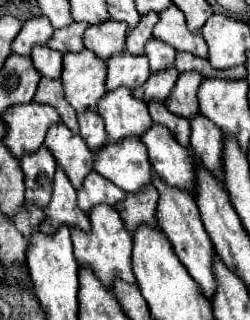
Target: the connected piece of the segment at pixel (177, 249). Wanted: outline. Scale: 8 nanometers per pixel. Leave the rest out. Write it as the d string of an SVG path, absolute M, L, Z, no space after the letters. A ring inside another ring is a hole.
M154 175L152 185L158 187L158 195L160 195L158 197L158 223L162 223L162 231L170 239L174 253L178 255L182 265L188 269L192 279L200 285L204 297L210 299L216 291L216 281L214 281L214 273L212 273L214 245L200 221L200 213L198 213L194 199L190 199L190 195L186 195L186 191L178 191L176 187L166 187L166 183L162 183L162 179L158 179L158 175Z

